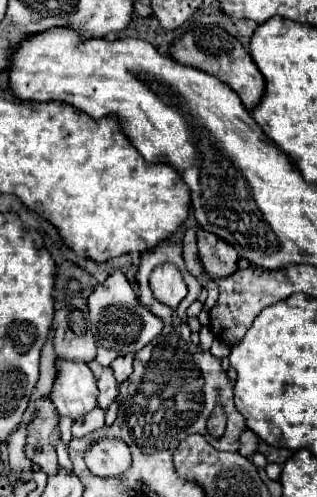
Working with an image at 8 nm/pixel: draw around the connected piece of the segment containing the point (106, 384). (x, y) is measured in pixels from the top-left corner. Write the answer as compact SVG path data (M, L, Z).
M90 361L88 367L92 369L92 373L98 381L98 389L100 389L98 405L100 405L100 409L108 409L116 401L116 395L118 395L118 383L114 379L114 373L110 367L102 367L96 361Z

